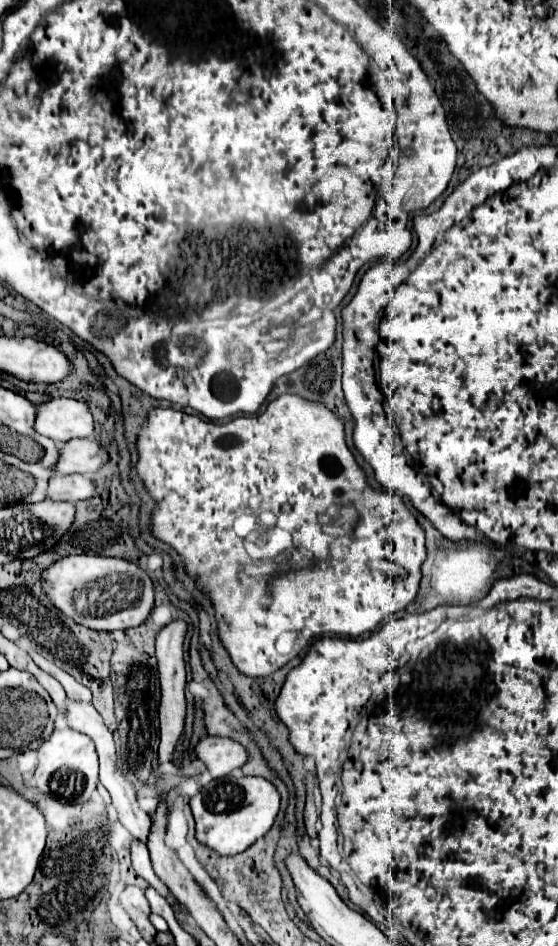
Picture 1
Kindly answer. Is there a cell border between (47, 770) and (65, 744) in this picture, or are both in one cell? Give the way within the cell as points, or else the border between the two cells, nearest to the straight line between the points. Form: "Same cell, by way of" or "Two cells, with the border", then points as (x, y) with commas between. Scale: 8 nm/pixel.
Same cell, by way of (55, 756)

